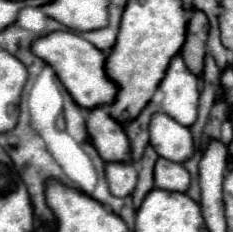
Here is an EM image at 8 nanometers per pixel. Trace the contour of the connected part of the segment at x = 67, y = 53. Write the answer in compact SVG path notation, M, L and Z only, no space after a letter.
M57 30L57 32L51 32L47 36L35 38L31 42L31 52L35 56L39 56L41 60L45 60L53 68L53 72L57 74L61 84L67 88L71 98L81 108L91 110L95 106L113 102L117 88L105 74L105 68L103 68L105 66L105 54L101 50L97 50L85 38L81 38L81 36L77 36L75 32L69 32L69 30Z

